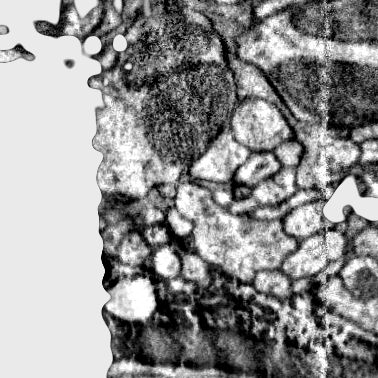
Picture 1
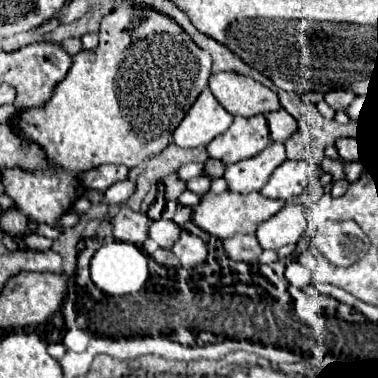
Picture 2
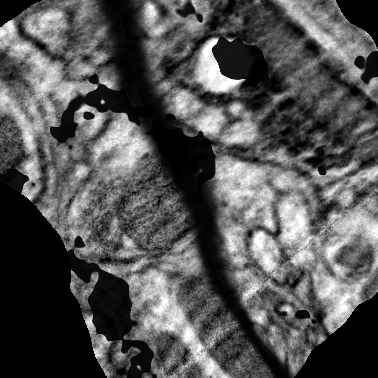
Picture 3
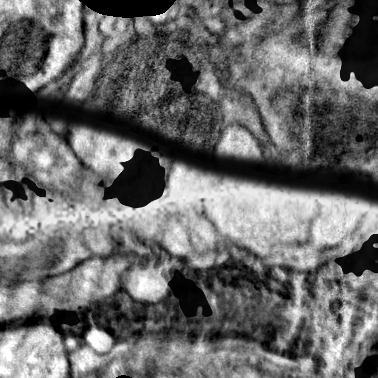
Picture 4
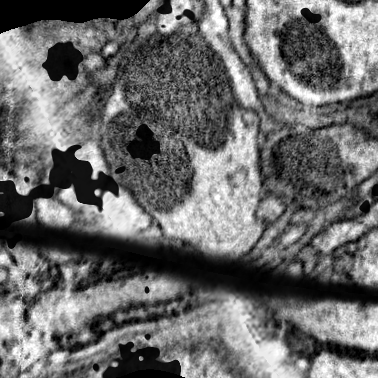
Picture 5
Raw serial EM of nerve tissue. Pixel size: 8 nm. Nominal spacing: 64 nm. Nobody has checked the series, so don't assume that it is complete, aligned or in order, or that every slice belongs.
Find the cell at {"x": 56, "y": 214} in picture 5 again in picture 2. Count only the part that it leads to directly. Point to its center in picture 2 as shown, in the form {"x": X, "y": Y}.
{"x": 244, "y": 177}

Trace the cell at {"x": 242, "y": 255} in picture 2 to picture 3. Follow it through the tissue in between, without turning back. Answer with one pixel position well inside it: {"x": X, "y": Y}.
{"x": 286, "y": 179}

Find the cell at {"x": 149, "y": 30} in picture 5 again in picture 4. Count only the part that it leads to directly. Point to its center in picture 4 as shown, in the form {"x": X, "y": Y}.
{"x": 193, "y": 26}

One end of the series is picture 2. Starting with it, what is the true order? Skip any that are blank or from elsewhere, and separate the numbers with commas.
2, 3, 1, 4, 5

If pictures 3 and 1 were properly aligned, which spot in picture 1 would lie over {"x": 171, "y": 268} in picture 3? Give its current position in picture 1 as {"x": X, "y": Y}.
{"x": 241, "y": 71}

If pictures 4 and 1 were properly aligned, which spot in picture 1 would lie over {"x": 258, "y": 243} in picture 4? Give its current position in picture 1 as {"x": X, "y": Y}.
{"x": 240, "y": 270}

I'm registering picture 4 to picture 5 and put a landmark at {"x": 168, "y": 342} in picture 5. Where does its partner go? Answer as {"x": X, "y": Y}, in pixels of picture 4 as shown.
{"x": 197, "y": 361}

